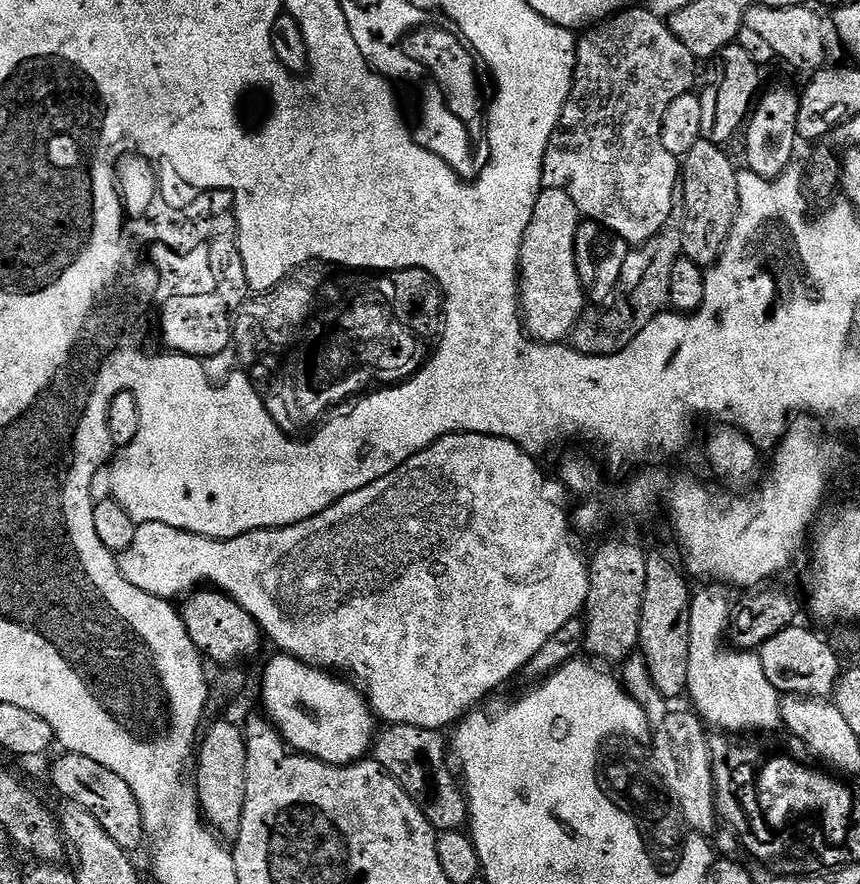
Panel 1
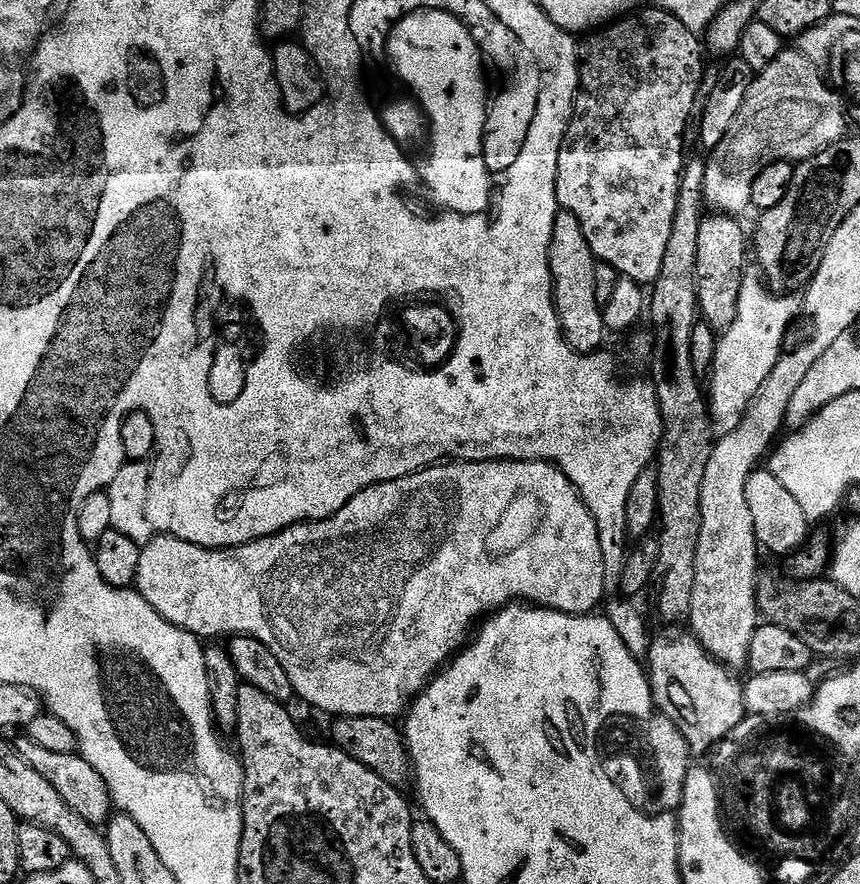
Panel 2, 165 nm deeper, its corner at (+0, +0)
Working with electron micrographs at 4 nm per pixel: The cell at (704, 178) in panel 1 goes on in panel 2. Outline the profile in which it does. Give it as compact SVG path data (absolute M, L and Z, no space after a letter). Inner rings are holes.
M727 214L705 215L698 237L698 302L703 323L711 328L729 328L738 314L738 296L742 294L746 269L744 263L750 260L750 240L744 237L744 228L735 216Z

